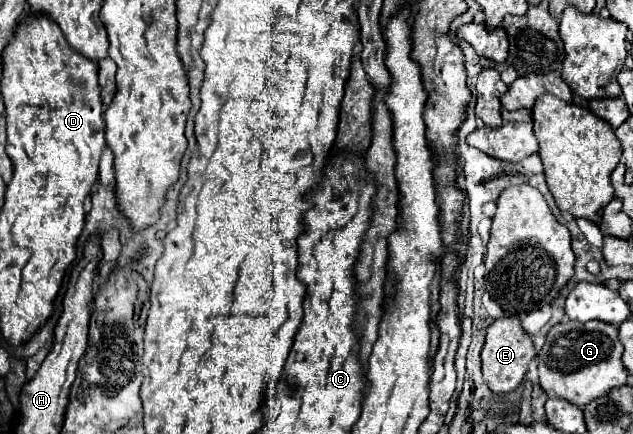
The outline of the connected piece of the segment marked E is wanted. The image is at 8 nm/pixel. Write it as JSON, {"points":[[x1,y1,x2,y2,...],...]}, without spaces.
{"points":[[501,317,495,319,489,329,487,329,487,339,485,339,485,347,481,351,481,361,483,361,483,379,489,385,489,389,493,393,509,393,515,391,525,373,529,363,535,357,535,347,529,339,529,335,521,329,521,323,517,317]]}

